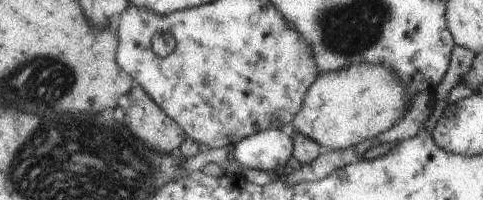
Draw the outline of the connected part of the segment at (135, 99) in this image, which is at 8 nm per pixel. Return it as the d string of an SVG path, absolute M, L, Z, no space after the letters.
M134 86L127 94L129 107L123 123L145 146L158 153L175 152L186 139L185 133L143 92Z

